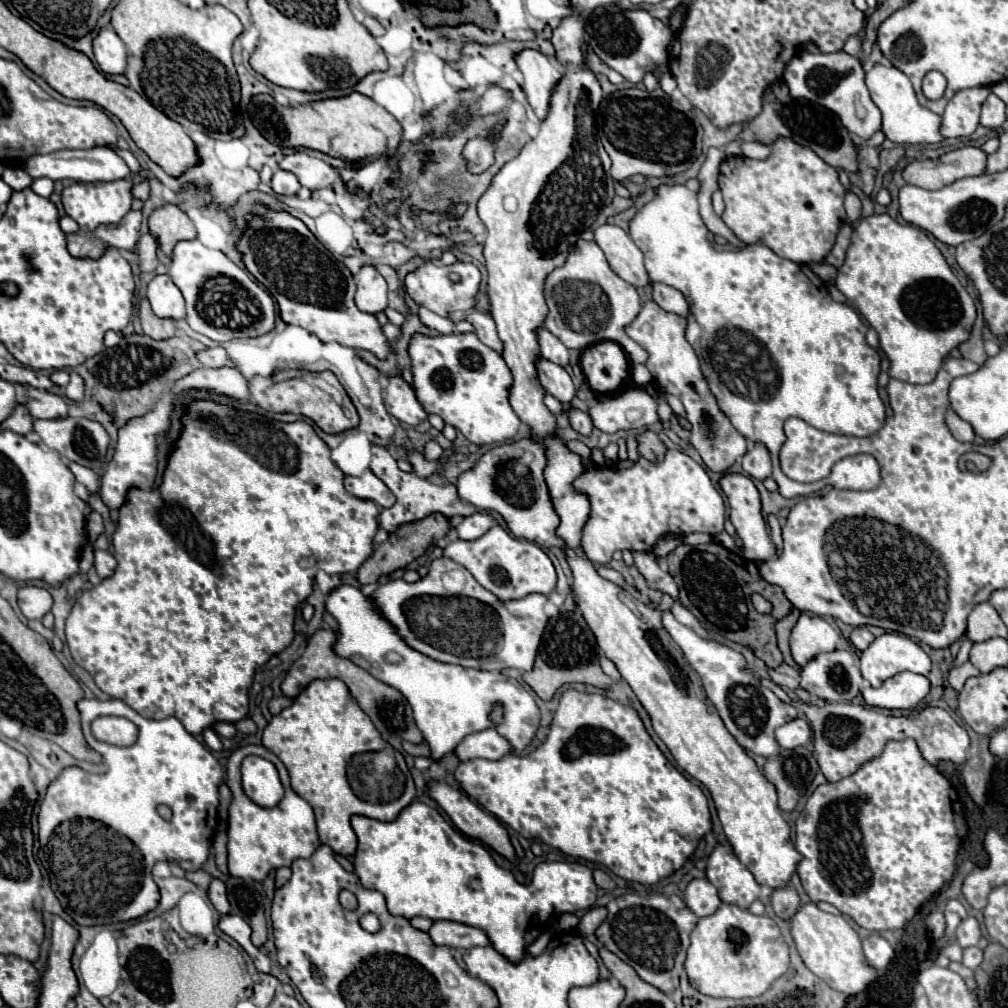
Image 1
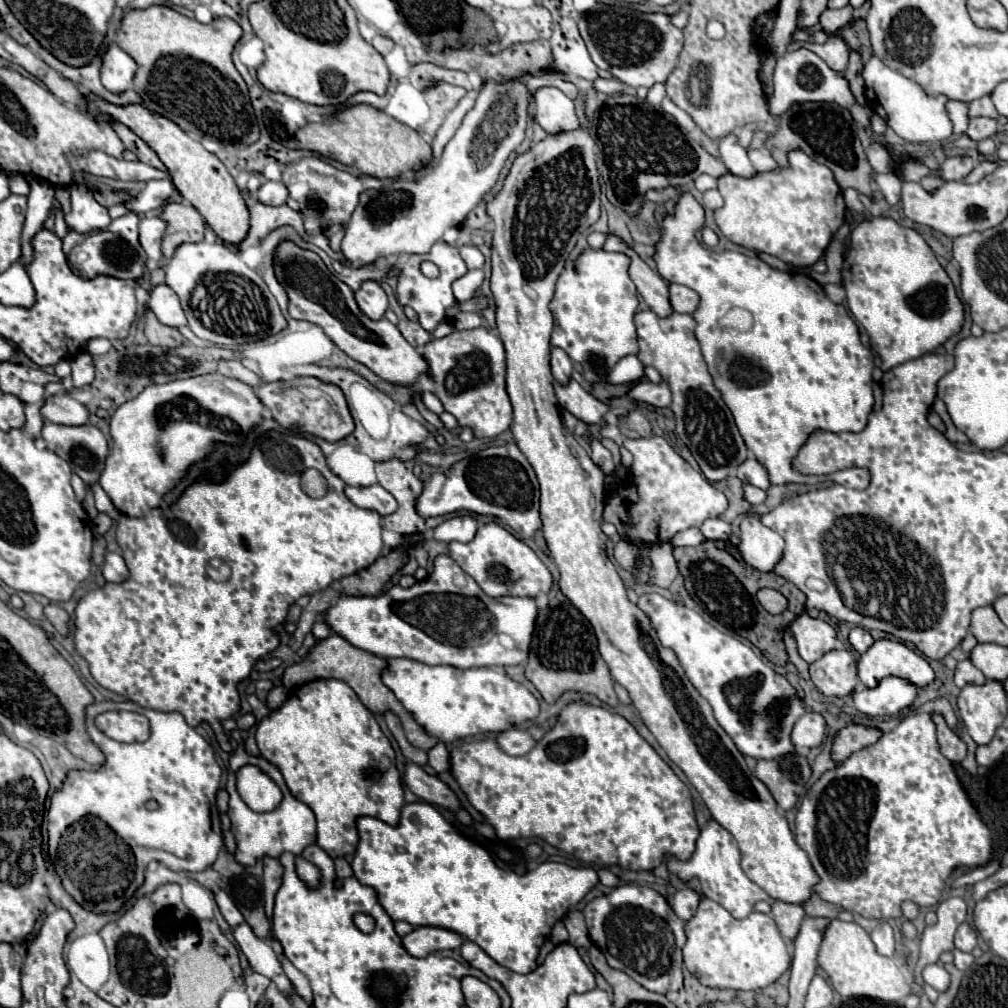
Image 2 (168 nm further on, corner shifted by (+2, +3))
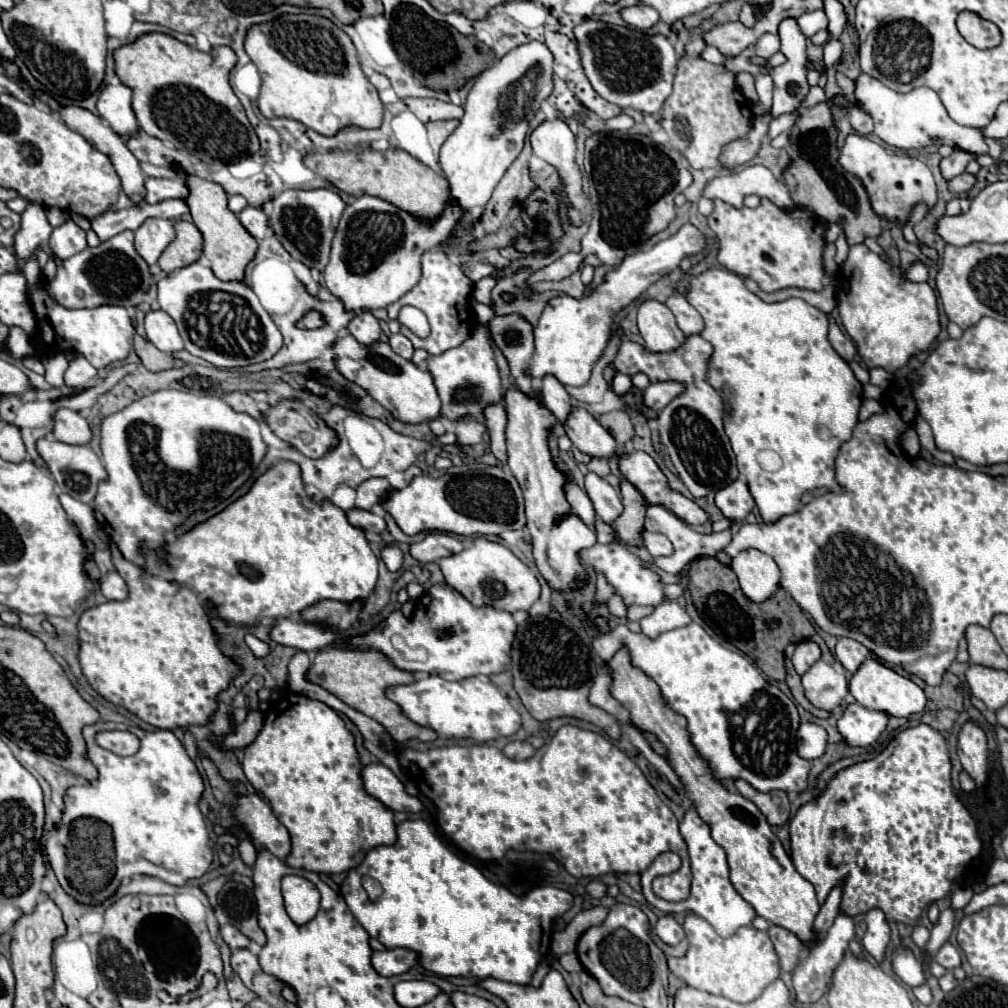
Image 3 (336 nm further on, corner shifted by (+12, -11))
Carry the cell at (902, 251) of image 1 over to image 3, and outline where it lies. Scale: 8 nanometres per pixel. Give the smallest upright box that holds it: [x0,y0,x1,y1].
[837,244,939,372]

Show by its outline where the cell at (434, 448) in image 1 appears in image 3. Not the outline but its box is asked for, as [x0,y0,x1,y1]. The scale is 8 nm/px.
[355,478,391,510]

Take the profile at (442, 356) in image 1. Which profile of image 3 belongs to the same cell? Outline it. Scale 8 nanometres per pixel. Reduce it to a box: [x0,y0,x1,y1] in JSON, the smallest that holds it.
[427,326,503,420]

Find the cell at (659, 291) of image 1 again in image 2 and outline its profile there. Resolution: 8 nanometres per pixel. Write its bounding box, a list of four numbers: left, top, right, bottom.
[669,284,697,314]

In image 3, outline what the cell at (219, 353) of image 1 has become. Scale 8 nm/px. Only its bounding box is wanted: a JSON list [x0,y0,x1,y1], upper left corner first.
[223,392,263,420]

